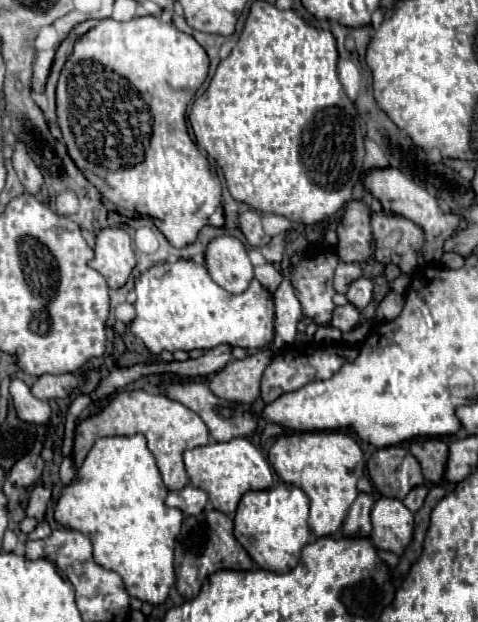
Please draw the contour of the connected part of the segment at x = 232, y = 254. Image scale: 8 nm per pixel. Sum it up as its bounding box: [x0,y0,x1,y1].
[206,236,254,292]

